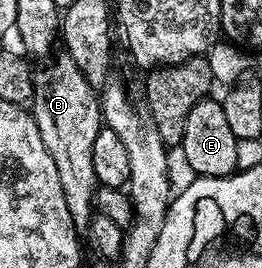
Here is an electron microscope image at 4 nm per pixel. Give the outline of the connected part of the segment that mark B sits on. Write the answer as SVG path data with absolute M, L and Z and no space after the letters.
M63 50L51 57L45 68L37 67L32 74L34 94L30 111L38 126L38 134L42 134L42 143L50 150L50 158L54 158L54 167L58 170L58 178L62 181L62 194L66 194L66 207L70 209L70 218L78 230L87 229L94 215L96 202L96 175L94 174L94 138L98 138L102 127L100 96L97 89L92 88L86 78L82 78L82 70L78 70L74 58Z

